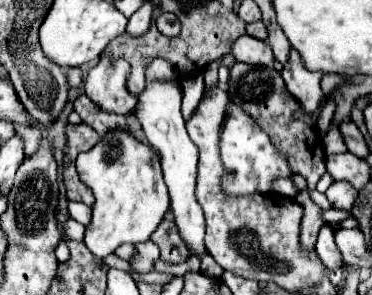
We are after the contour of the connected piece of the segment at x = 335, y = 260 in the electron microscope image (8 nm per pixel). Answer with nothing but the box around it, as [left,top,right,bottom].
[316,224,346,270]

